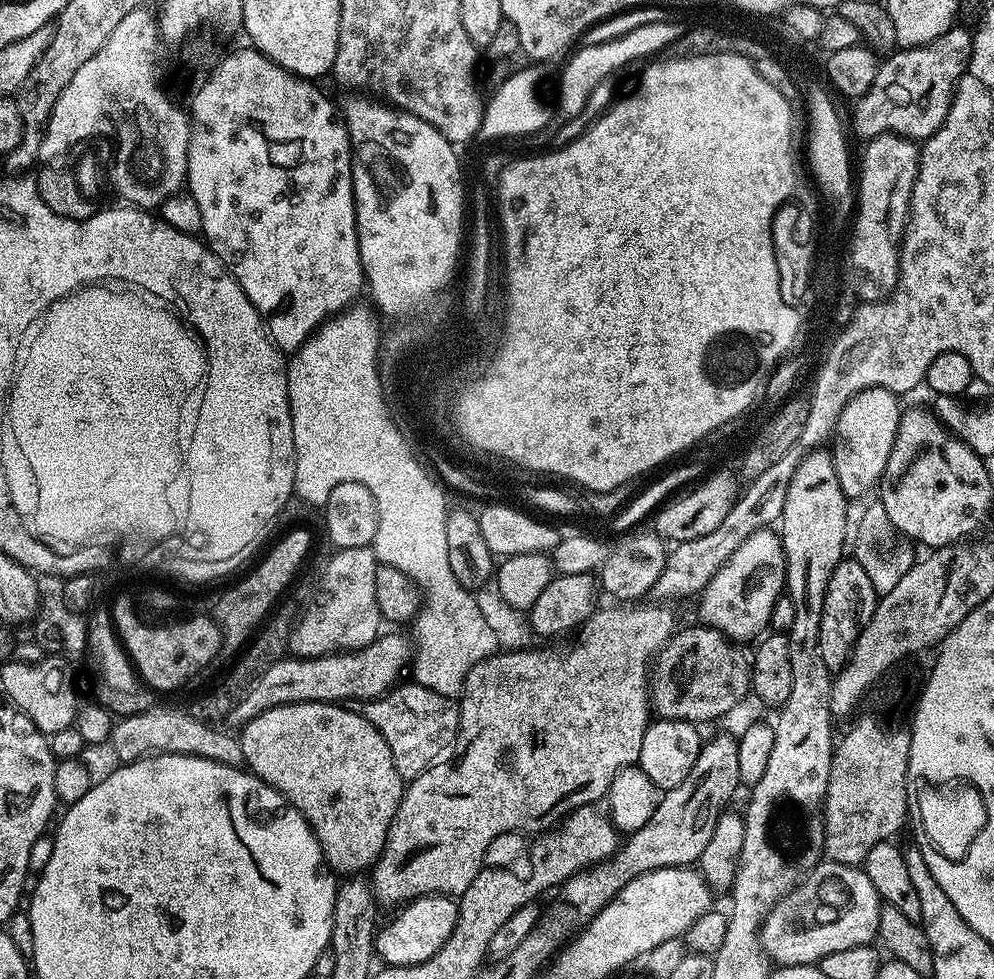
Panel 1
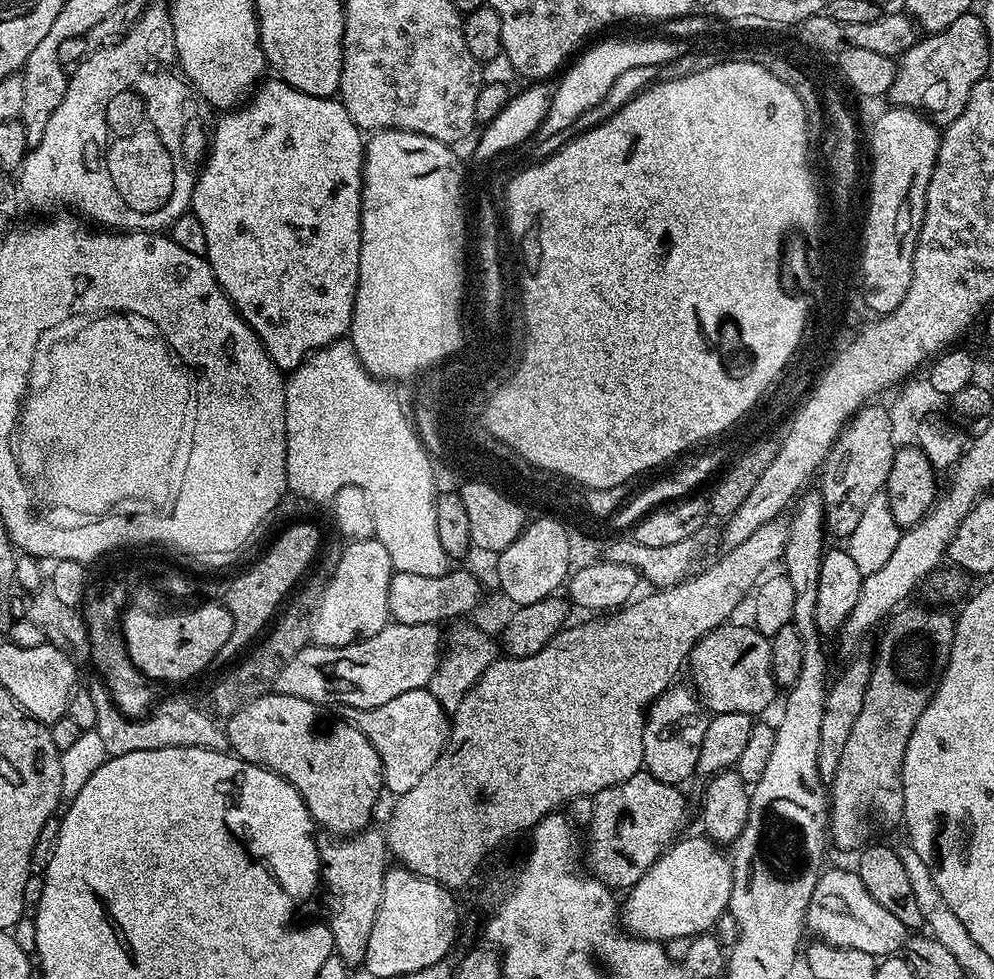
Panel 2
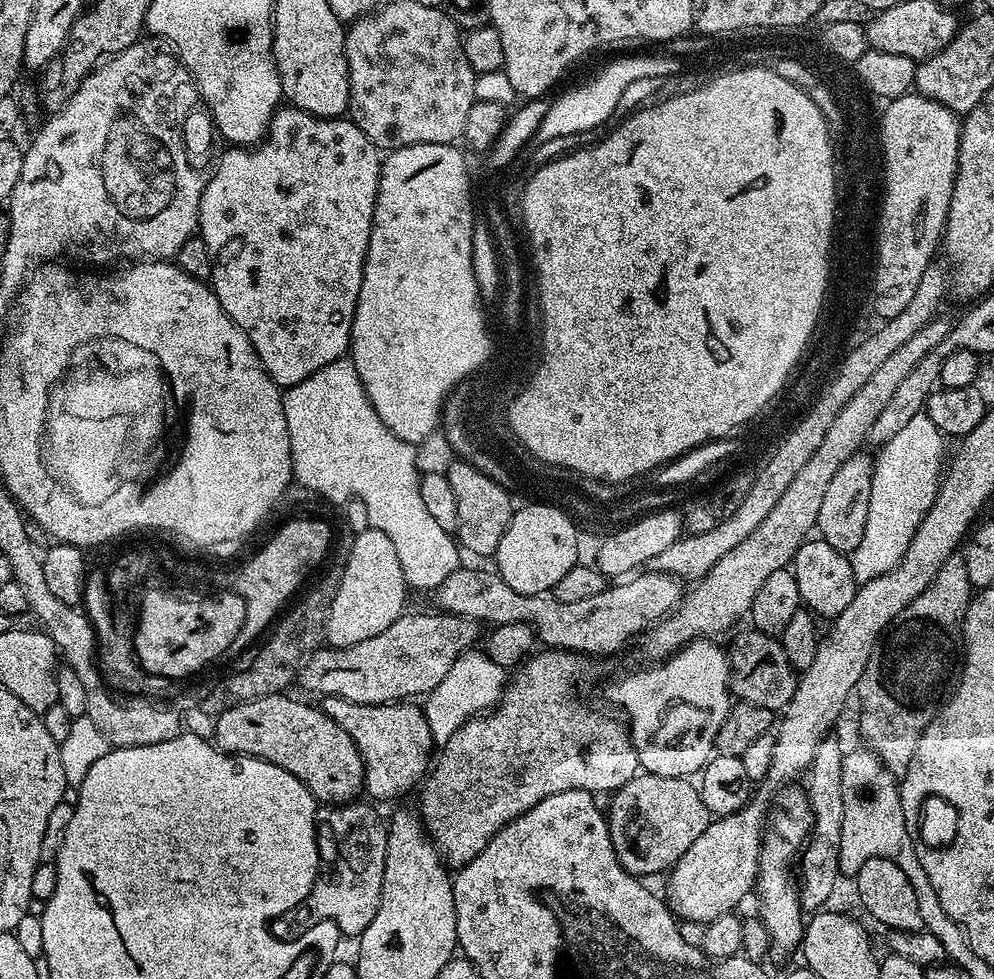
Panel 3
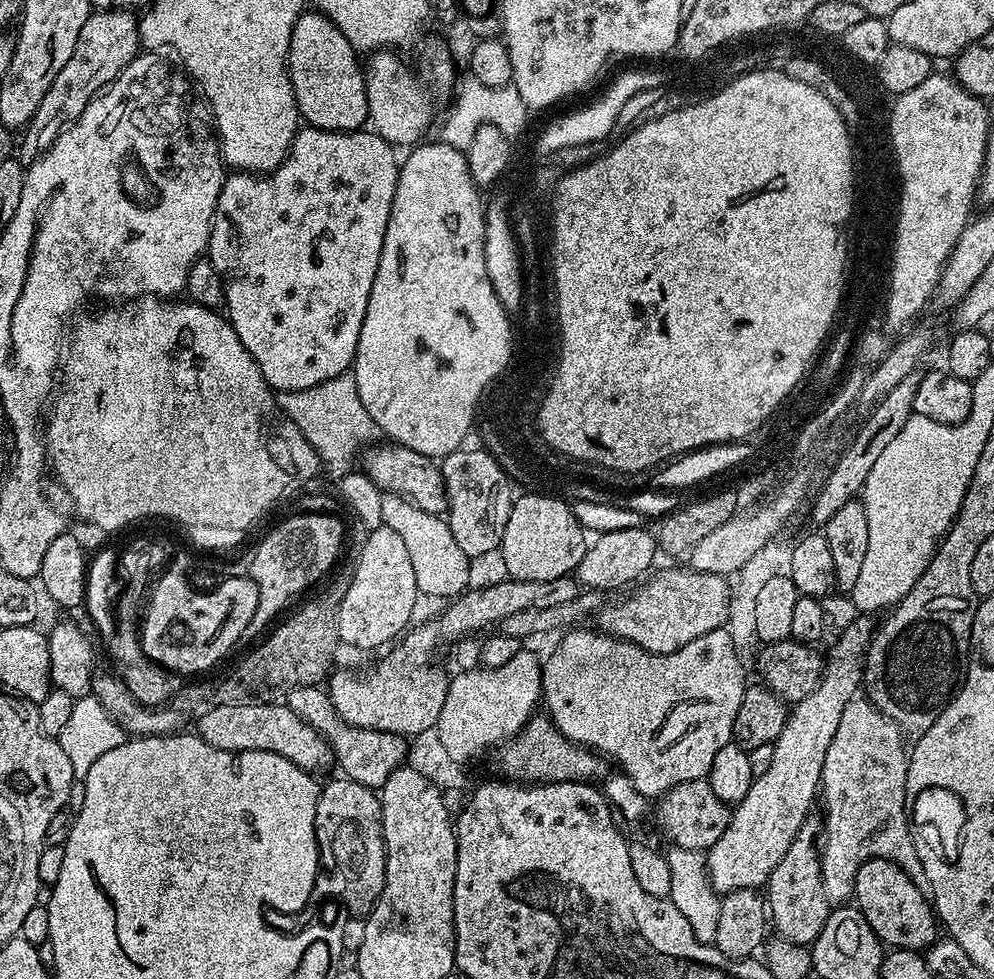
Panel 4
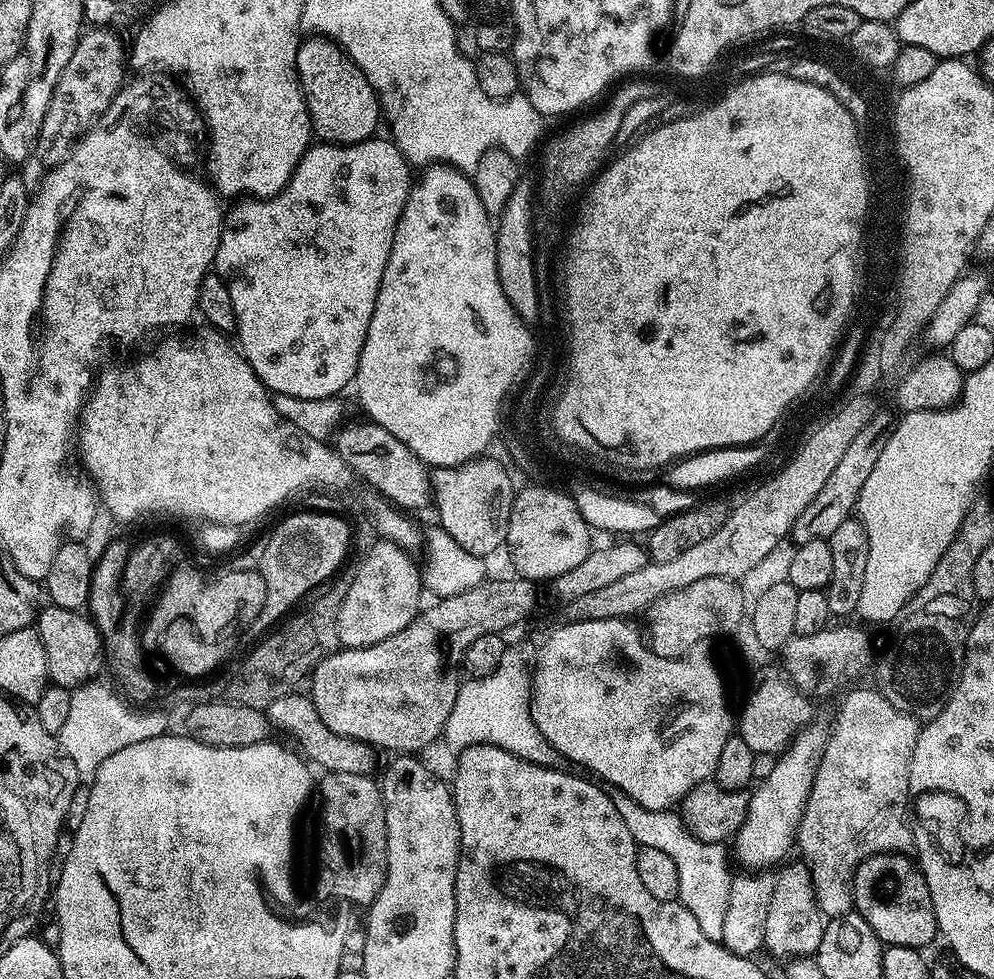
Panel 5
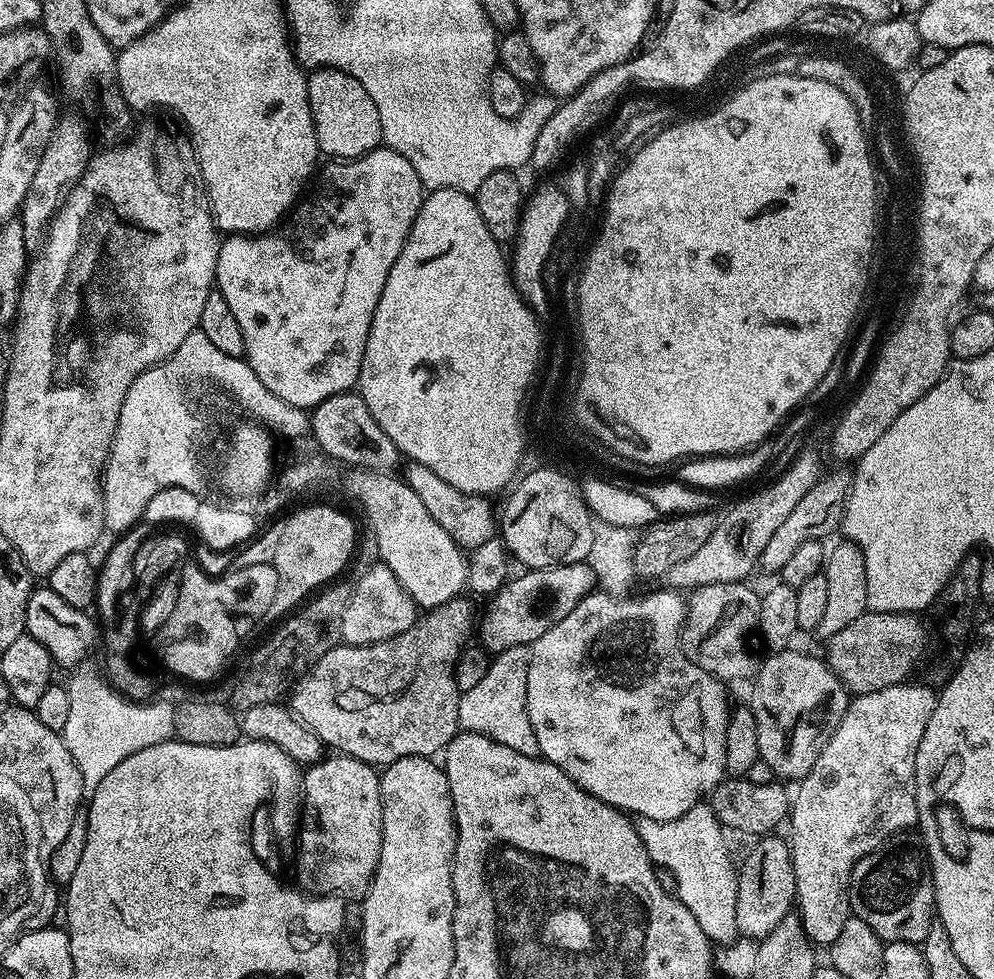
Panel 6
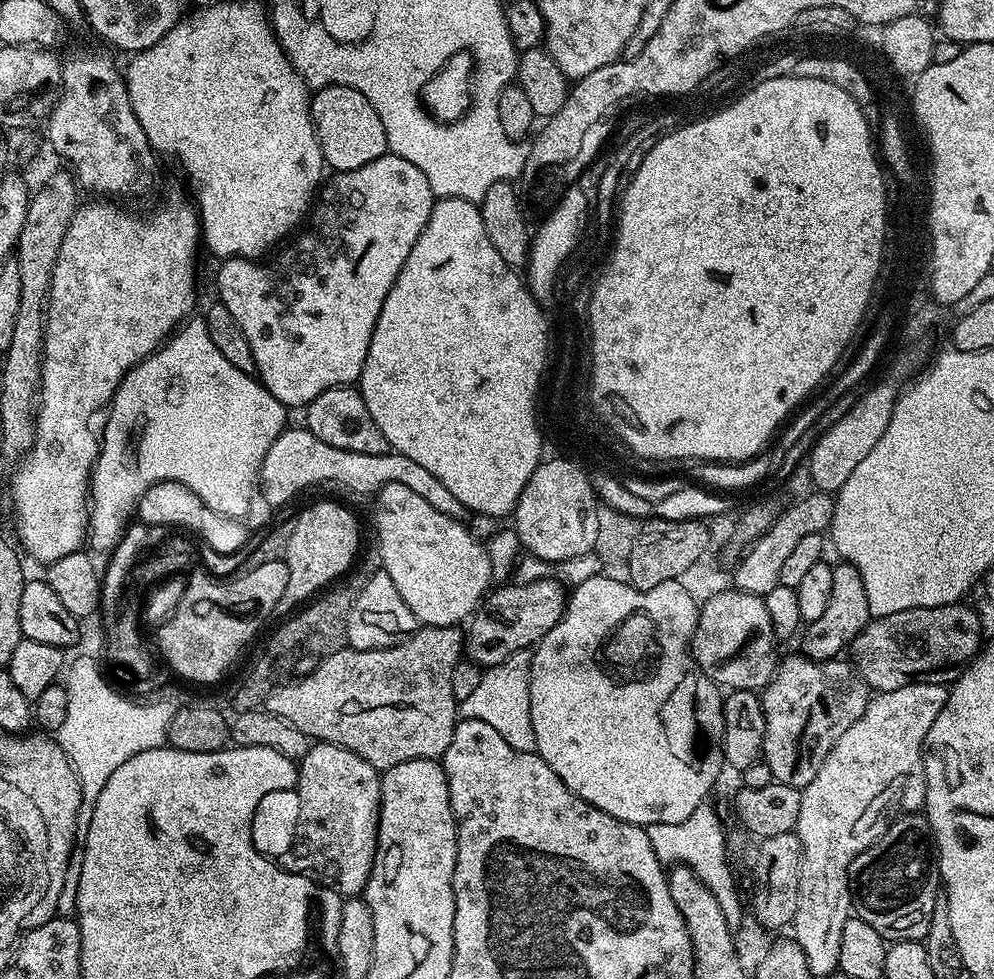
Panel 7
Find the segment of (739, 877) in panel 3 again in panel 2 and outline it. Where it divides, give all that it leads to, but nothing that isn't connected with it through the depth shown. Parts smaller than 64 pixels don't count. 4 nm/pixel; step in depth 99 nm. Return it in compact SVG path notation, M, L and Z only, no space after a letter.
M685 835L677 839L627 893L628 901L622 904L622 924L631 935L639 936L642 940L683 941L715 929L720 917L729 911L728 903L732 897L732 862L729 853L721 845L709 840L707 835L699 835Z

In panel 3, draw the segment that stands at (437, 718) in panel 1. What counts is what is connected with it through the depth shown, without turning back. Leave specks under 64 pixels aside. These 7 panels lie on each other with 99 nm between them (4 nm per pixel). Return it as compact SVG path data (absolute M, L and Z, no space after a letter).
M325 696L322 707L327 716L350 734L364 763L364 792L372 795L373 801L396 800L427 777L434 745L426 714L419 703L359 704L346 698Z

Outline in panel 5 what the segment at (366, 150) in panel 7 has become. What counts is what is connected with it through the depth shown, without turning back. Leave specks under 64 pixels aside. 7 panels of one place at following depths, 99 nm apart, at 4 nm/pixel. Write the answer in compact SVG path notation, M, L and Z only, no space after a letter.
M305 39L298 50L296 69L308 103L313 133L323 143L357 144L377 135L376 127L382 124L380 99L363 70L333 40Z

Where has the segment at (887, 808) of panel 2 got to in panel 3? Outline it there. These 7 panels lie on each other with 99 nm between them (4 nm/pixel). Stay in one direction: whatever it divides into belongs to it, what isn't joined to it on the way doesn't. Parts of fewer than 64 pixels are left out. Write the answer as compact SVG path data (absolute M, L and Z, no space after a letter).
M954 554L948 561L941 566L938 574L934 574L934 578L930 582L930 586L926 586L926 590L922 590L922 594L918 594L918 598L914 598L914 602L910 602L910 606L903 608L898 615L888 623L884 630L884 635L877 640L874 650L870 654L870 662L866 662L866 666L862 670L862 678L856 684L854 693L855 699L860 699L860 736L869 752L873 752L876 757L883 762L892 772L893 776L902 778L906 774L906 770L910 766L910 762L914 758L914 750L918 750L918 738L922 738L922 734L926 730L926 726L930 726L930 722L940 711L946 697L955 689L959 678L960 669L962 667L962 625L964 623L964 615L968 609L968 604L972 601L974 589L970 578L966 574L966 562L963 555Z

